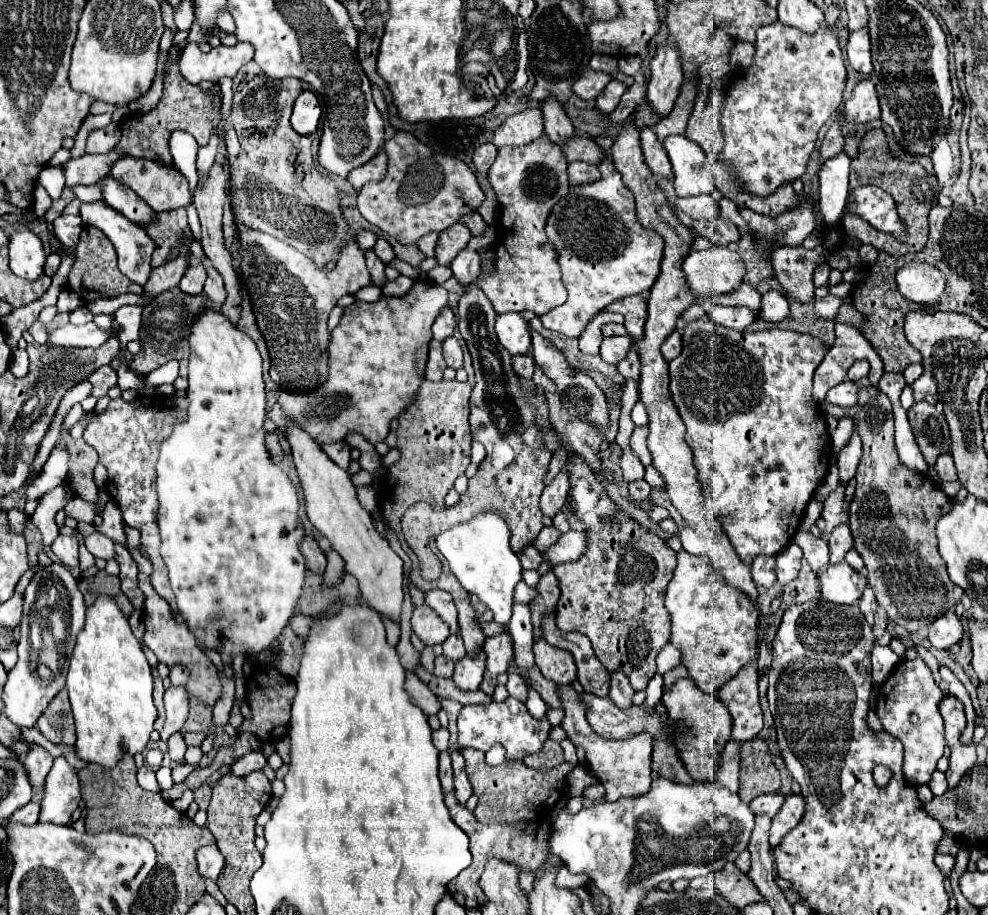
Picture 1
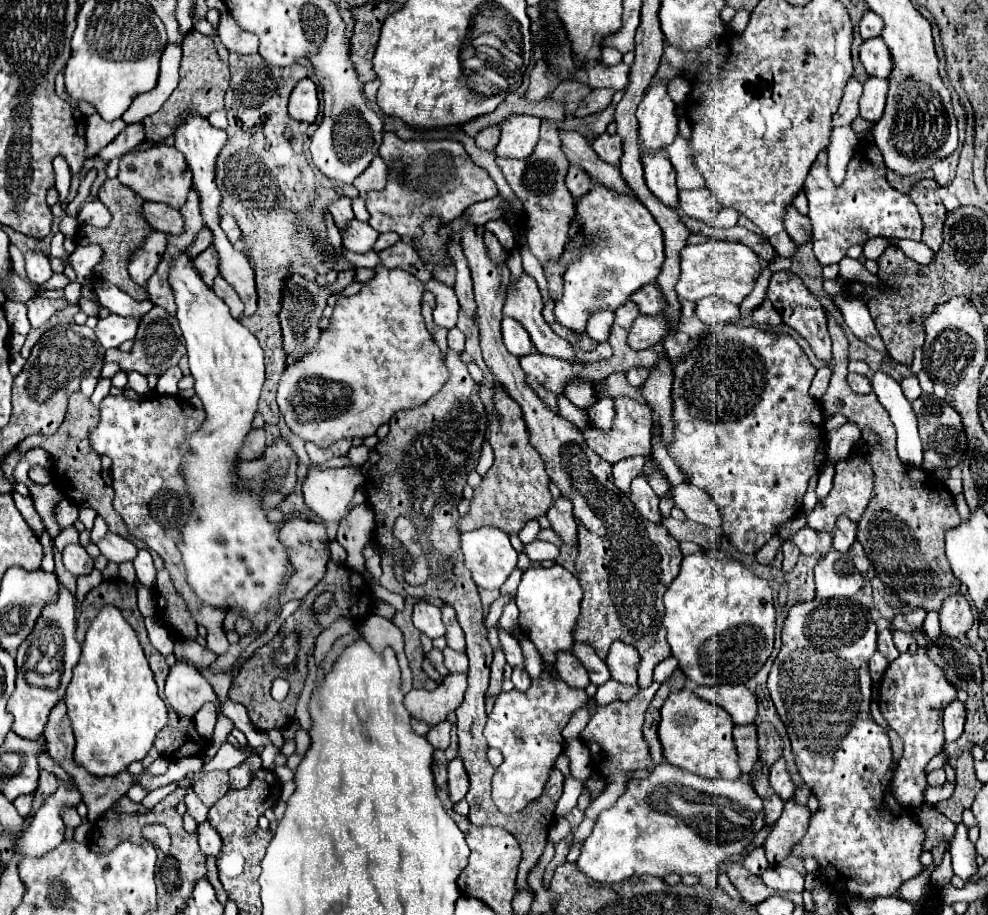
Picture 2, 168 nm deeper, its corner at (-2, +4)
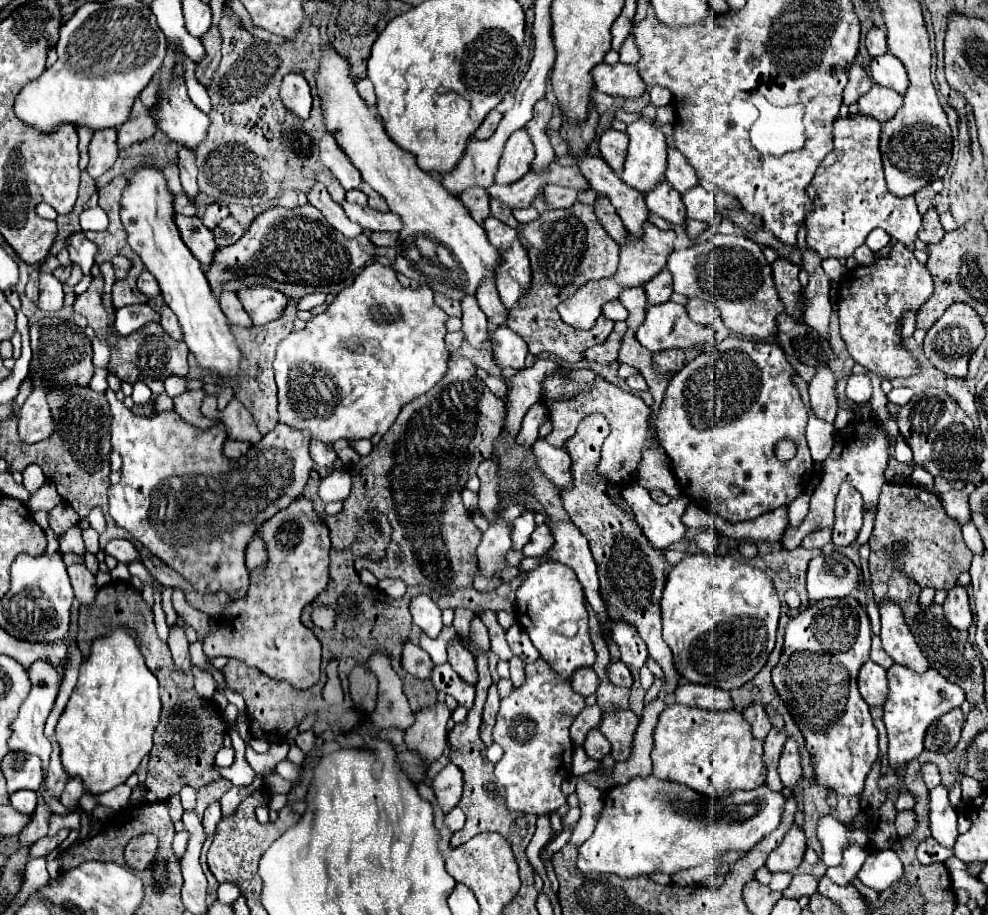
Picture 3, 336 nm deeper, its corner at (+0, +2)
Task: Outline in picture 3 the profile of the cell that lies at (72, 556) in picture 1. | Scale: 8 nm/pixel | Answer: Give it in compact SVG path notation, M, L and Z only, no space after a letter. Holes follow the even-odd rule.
M70 564L68 566L68 574L70 574L70 580L72 580L72 588L74 588L76 600L80 604L92 606L94 598L96 598L96 592L98 592L92 572L84 564Z

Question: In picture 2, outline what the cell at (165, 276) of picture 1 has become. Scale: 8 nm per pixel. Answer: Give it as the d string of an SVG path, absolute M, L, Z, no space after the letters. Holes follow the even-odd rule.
M202 228L202 230L198 232L198 236L196 236L196 240L192 242L192 246L190 246L190 250L188 250L188 256L196 258L196 256L198 256L200 252L204 252L210 244L212 244L212 232L210 232L208 228Z

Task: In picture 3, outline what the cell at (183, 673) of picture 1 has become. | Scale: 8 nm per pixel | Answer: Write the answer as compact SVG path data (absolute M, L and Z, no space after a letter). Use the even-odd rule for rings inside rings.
M300 496L266 520L258 536L266 544L268 562L250 574L246 596L224 608L230 618L218 620L218 628L204 638L204 654L208 658L236 658L260 668L270 678L290 682L294 688L310 688L320 676L320 642L312 630L302 626L300 614L328 584L328 526L314 512L312 502Z

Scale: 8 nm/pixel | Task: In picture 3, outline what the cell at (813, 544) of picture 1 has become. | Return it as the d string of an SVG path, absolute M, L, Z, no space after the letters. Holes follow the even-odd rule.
M822 528L822 530L814 530L814 534L808 534L802 540L802 548L824 548L826 544L830 544L832 538L832 530L830 528Z

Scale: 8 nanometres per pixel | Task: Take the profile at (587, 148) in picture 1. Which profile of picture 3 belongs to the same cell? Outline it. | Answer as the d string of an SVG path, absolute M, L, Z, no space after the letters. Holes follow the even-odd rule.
M610 128L600 136L600 154L610 164L610 168L616 170L616 174L622 172L626 160L626 148L628 148L628 136L624 132Z

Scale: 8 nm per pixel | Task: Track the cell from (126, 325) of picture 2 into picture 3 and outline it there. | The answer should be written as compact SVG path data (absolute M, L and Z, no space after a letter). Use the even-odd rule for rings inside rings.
M130 304L116 310L116 330L122 336L132 334L138 330L138 326L144 326L148 322L160 322L160 314L148 304Z

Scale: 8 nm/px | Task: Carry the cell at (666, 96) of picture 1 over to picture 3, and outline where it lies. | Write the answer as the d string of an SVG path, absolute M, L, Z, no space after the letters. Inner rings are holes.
M650 116L628 124L626 134L630 136L630 146L620 178L630 188L646 194L664 180L666 138Z

